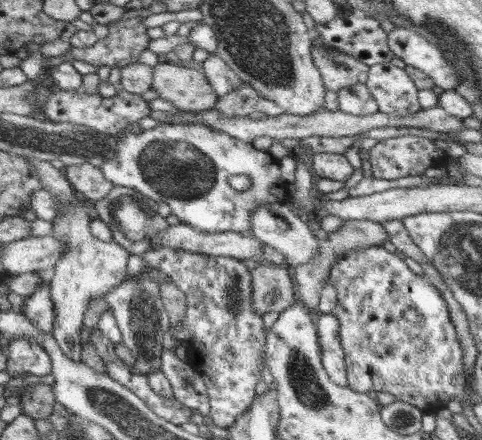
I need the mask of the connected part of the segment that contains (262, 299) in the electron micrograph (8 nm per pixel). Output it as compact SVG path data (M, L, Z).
M261 264L250 272L253 308L261 316L265 312L281 313L297 302L295 283L289 267Z

